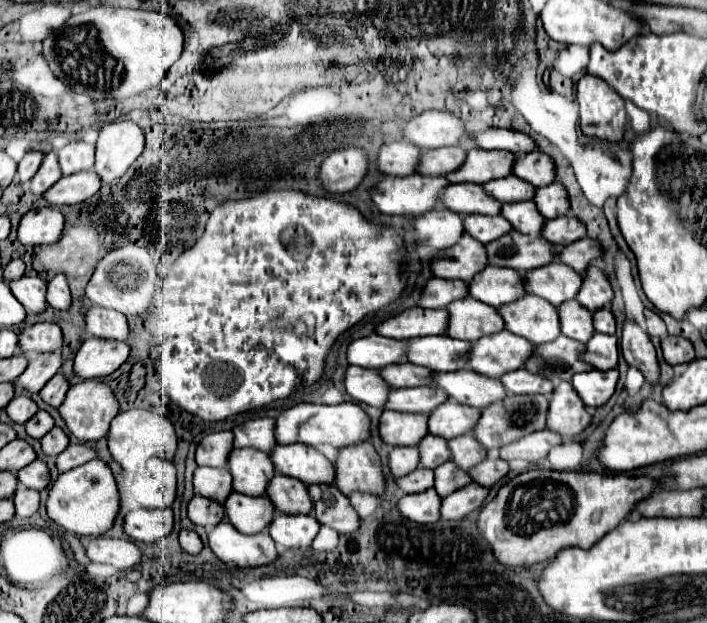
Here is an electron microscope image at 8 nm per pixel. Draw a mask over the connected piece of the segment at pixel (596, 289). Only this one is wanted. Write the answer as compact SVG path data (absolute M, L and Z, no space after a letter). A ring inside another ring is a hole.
M589 266L587 274L583 278L583 286L577 292L575 300L583 308L587 308L589 312L595 312L595 310L599 310L603 306L609 306L611 298L613 298L613 290L611 290L603 270L597 268L597 266Z

